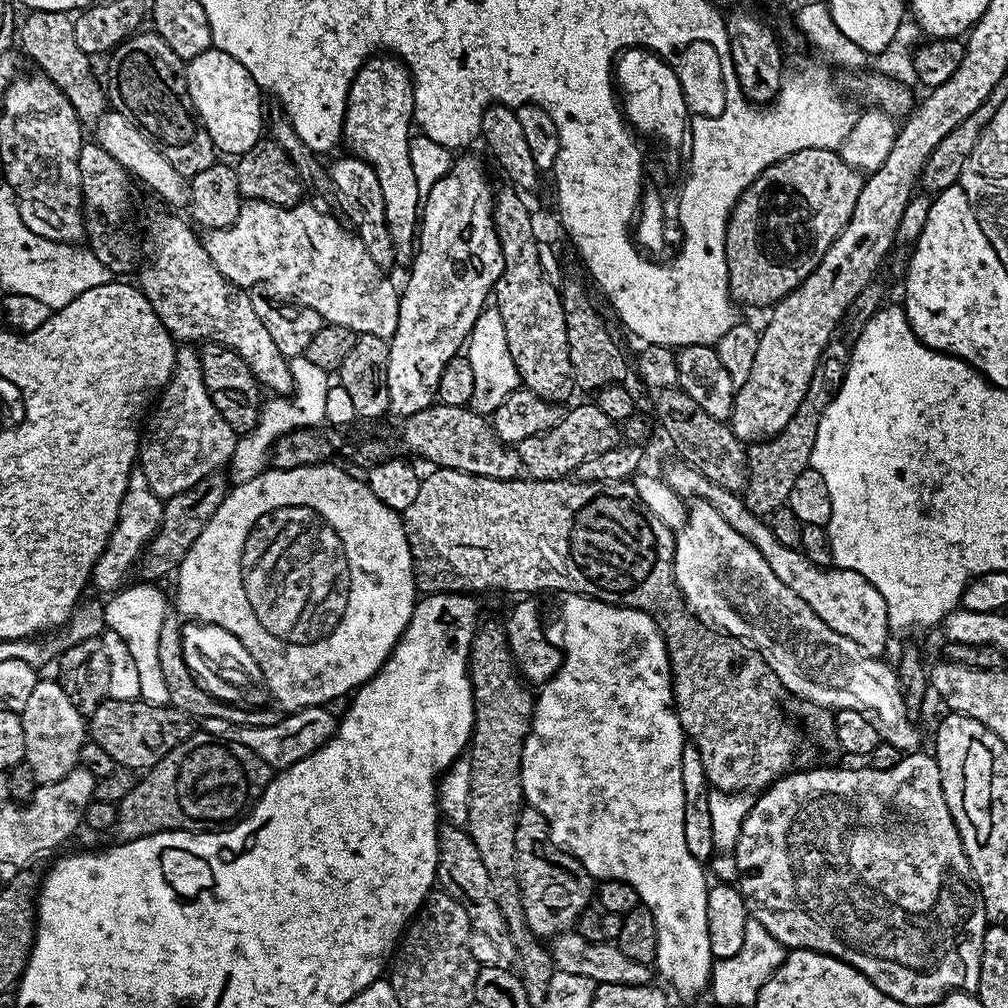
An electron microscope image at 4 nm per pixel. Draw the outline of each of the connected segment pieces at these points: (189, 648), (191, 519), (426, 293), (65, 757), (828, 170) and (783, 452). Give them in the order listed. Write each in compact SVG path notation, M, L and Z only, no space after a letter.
M196 622L185 623L182 630L183 657L186 658L188 668L211 696L225 703L238 704L243 700L241 700L242 692L236 686L236 681L239 680L242 672L257 684L263 681L261 670L254 662L254 658L234 634L222 630L221 627L215 627L213 624L201 625Z
M223 471L212 472L202 478L190 490L182 490L182 494L174 494L170 499L163 501L164 513L160 528L152 536L150 543L144 547L138 561L139 579L144 582L160 582L163 576L171 577L179 569L180 564L190 554L190 546L198 542L198 534L210 522L210 518L222 506L228 497L230 481Z
M460 154L453 159L452 166L423 197L422 215L418 221L418 244L411 261L412 273L400 292L398 326L388 341L388 412L407 418L426 410L436 400L438 378L450 358L454 358L465 347L472 335L474 322L478 322L493 295L498 278L504 269L502 246L496 237L493 220L494 188L488 185L484 164L476 156Z
M37 679L26 702L26 710L19 713L26 736L23 763L34 770L37 784L53 784L70 774L81 763L80 751L86 744L86 720L74 702L66 698L59 679Z
M807 148L806 150L798 150L794 154L790 154L786 158L782 158L778 162L768 164L766 170L762 170L762 174L749 188L744 189L732 206L732 213L726 218L728 228L748 228L748 214L752 214L752 210L756 208L760 196L762 196L762 190L766 186L796 186L800 188L808 198L828 198L828 200L822 200L822 202L828 202L828 208L834 206L834 222L840 222L843 228L846 226L846 222L850 222L850 214L854 214L854 206L858 202L858 194L862 190L865 177L861 173L857 172L855 168L852 168L840 157L839 151L830 148Z
M873 282L865 286L862 294L858 294L858 298L850 302L850 306L846 306L846 314L838 318L838 326L834 334L830 334L828 344L818 358L818 366L814 366L814 378L810 378L808 393L806 398L802 398L798 410L794 410L794 418L790 418L790 422L782 426L778 435L747 445L748 480L744 483L742 499L755 516L766 518L774 510L785 507L798 474L802 474L802 470L811 465L814 438L818 436L818 422L822 422L826 406L830 406L848 373L853 346L858 342L862 330L866 330L866 322L870 322L870 318L874 318L874 314L880 311L885 303L883 300L883 286L879 282Z

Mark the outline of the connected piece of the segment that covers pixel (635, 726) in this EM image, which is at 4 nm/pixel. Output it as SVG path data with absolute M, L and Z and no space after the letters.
M568 594L560 604L560 616L564 619L564 644L560 669L539 689L534 700L530 731L520 759L520 773L524 787L525 801L538 809L548 819L548 829L552 840L559 848L565 848L569 854L592 875L593 881L623 880L636 892L639 903L651 910L654 922L658 926L658 954L655 971L665 980L669 989L673 988L684 1000L692 1000L704 991L709 991L712 979L712 939L706 922L706 898L710 880L704 877L705 865L686 850L686 834L682 834L682 750L686 737L678 722L676 705L672 702L672 667L668 661L668 651L664 645L658 626L644 612L636 608L622 608L618 604L607 604L591 596Z

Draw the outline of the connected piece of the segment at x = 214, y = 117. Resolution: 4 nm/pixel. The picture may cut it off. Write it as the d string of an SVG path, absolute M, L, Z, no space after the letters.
M208 48L193 60L187 61L184 77L188 83L188 93L194 102L194 110L206 126L206 134L210 134L217 153L224 155L225 152L232 156L228 158L239 158L262 139L262 89L254 82L250 70L246 70L242 62L238 62L238 58L230 58L230 54L217 48Z

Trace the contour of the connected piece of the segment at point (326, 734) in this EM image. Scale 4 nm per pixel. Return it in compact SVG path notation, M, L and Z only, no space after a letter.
M324 706L314 708L298 708L281 715L274 726L242 726L234 722L222 722L222 718L203 718L202 728L217 736L219 740L233 740L258 754L262 762L266 762L273 770L283 770L294 762L314 754L336 732L337 717L328 713L329 709Z

